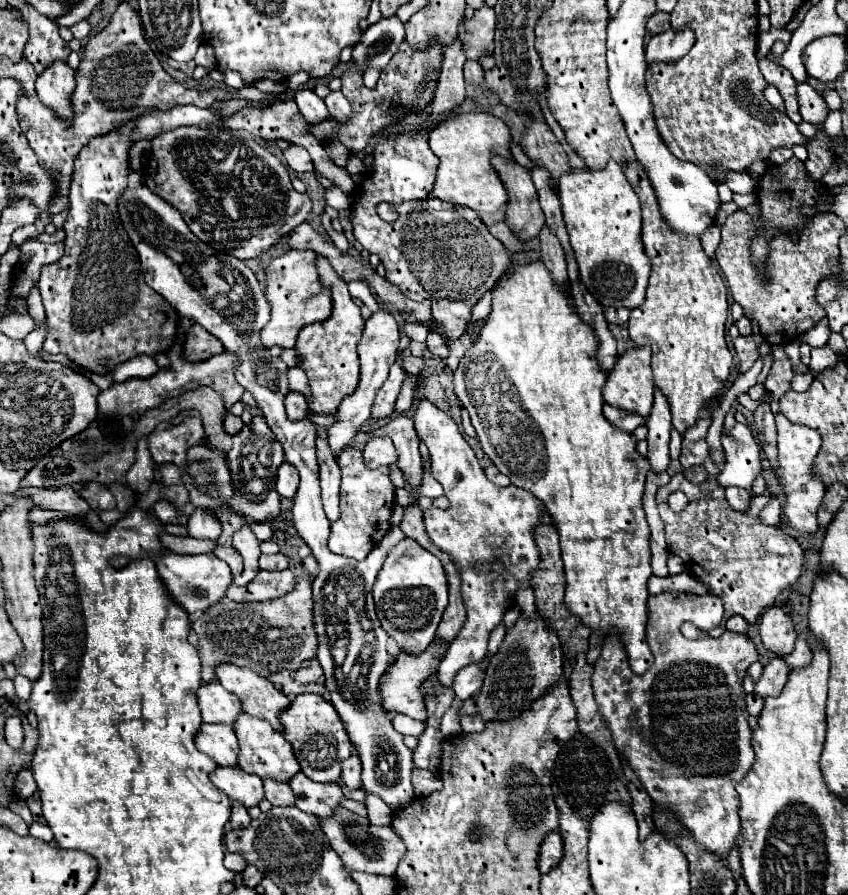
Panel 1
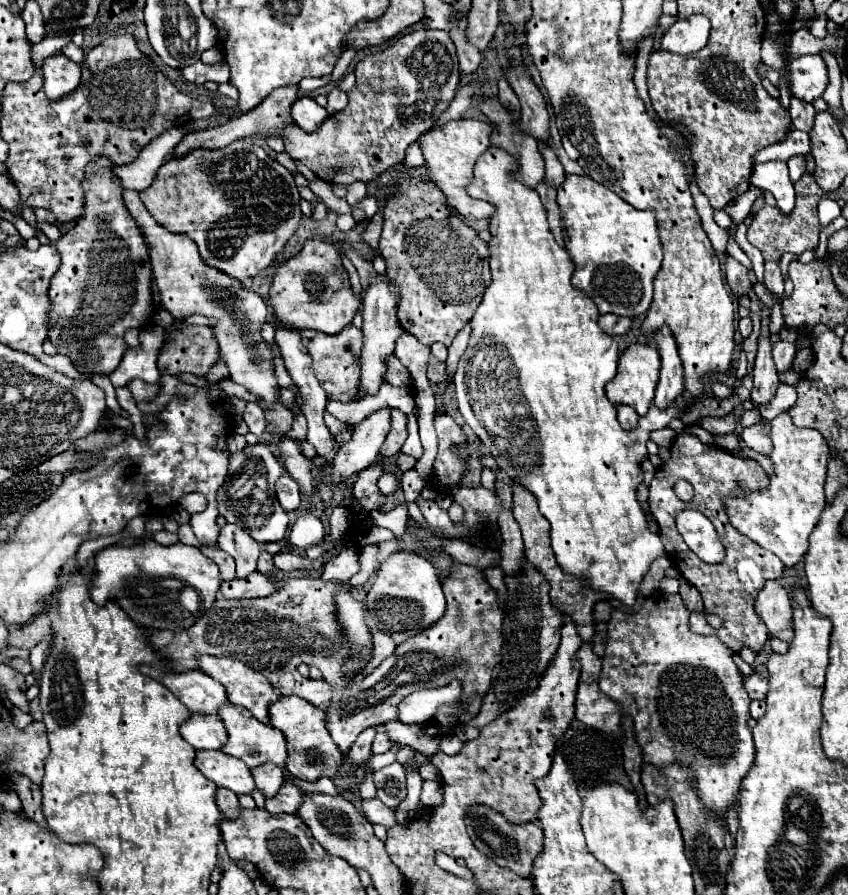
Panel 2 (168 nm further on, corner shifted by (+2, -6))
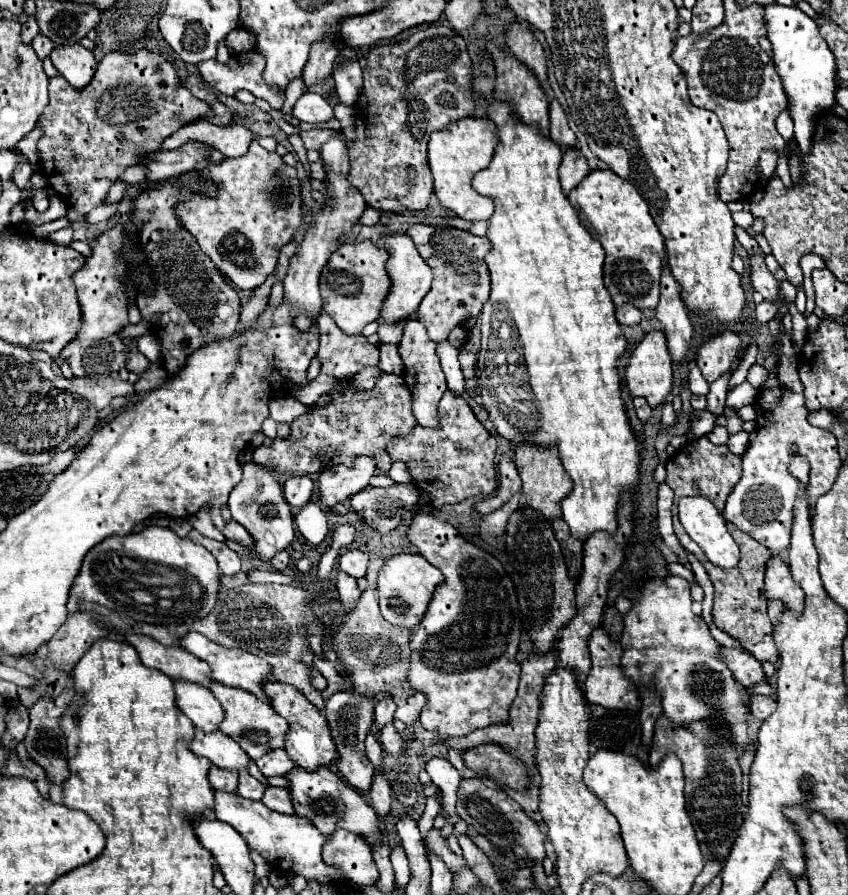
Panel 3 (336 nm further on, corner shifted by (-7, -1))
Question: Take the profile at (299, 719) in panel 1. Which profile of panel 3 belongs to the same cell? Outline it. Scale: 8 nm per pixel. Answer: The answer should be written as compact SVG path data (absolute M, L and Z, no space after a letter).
M267 681L265 683L265 693L271 699L271 707L287 719L289 723L289 733L285 737L285 751L289 755L289 759L303 767L305 771L317 771L319 767L329 767L335 757L337 757L337 749L333 745L333 737L331 737L331 729L329 723L325 719L325 715L295 687L291 685L283 685L277 681Z

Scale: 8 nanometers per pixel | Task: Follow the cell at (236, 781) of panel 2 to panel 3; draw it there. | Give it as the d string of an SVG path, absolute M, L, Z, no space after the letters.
M195 731L195 739L191 743L191 751L199 757L207 757L213 765L227 771L241 771L249 767L249 755L227 735L221 731L203 733Z

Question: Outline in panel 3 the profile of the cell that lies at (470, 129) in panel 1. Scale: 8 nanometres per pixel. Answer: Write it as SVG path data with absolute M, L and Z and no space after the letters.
M465 117L461 121L453 121L447 129L431 133L429 139L429 167L435 181L435 195L447 209L455 211L455 215L479 221L489 219L493 213L493 199L479 195L471 187L471 179L477 171L485 169L493 157L497 147L497 127L487 117Z

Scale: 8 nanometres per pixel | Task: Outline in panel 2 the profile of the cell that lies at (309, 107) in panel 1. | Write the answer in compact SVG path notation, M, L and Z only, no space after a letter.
M300 96L294 104L292 104L292 120L298 128L302 128L304 132L314 132L326 118L328 112L326 108L318 106L314 102L314 98L310 96Z

